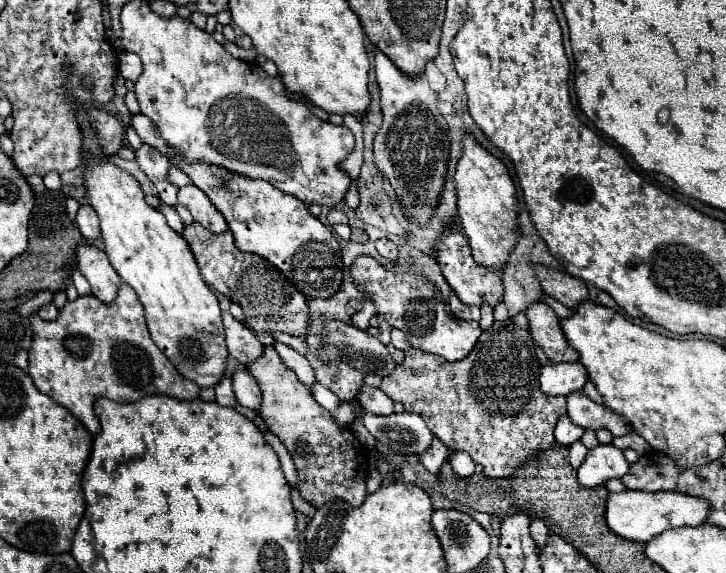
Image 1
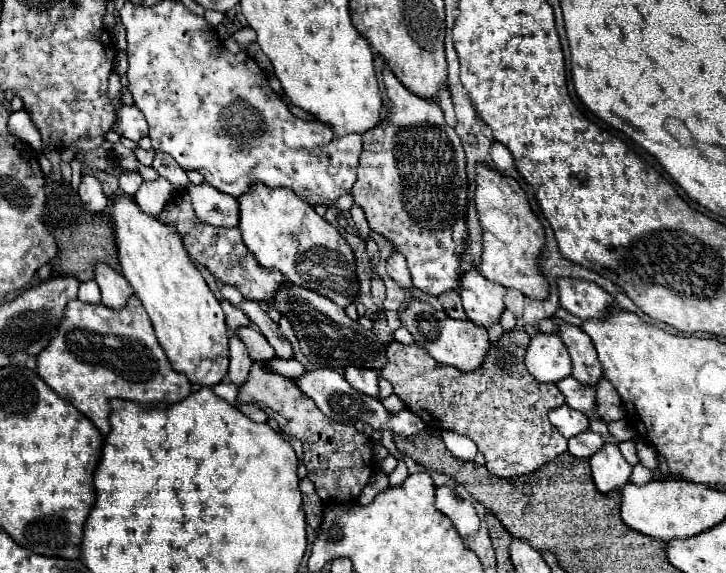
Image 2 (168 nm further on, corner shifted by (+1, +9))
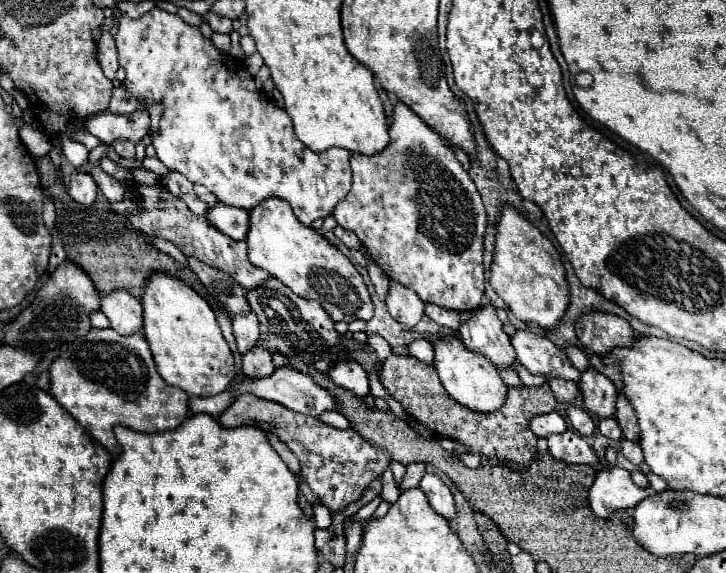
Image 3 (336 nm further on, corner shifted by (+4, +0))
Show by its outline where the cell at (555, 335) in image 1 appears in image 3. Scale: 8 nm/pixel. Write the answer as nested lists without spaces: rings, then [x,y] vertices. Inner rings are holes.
[[[594,367],[582,373],[580,391],[584,395],[586,409],[598,419],[610,419],[616,415],[616,387]]]

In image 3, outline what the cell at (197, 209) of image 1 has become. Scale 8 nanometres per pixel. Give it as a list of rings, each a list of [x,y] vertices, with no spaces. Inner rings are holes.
[[[214,205],[206,219],[222,233],[226,233],[232,239],[244,241],[246,233],[250,229],[250,215],[246,209],[238,209],[238,207],[230,207],[230,205]]]

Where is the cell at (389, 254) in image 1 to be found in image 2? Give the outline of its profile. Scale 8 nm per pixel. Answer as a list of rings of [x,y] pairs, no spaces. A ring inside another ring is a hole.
[[[391,250],[391,254],[389,254],[385,266],[387,266],[389,276],[391,276],[399,286],[403,286],[403,288],[409,288],[409,286],[411,286],[411,276],[409,276],[409,270],[407,270],[407,262],[405,262],[405,258],[403,258],[399,252],[393,252],[393,250]]]

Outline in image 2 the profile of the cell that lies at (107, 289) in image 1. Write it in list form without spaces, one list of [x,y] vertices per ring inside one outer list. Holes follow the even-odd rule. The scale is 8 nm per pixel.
[[[97,264],[95,282],[101,288],[101,302],[107,308],[123,308],[127,298],[133,294],[129,282],[107,264]]]

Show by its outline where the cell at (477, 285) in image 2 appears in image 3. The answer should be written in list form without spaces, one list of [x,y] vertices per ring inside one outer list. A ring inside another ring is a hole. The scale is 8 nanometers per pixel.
[[[492,305],[478,307],[474,317],[460,325],[460,341],[466,349],[486,355],[498,369],[508,369],[516,363],[510,337],[502,331],[502,321],[496,317],[496,309]]]

